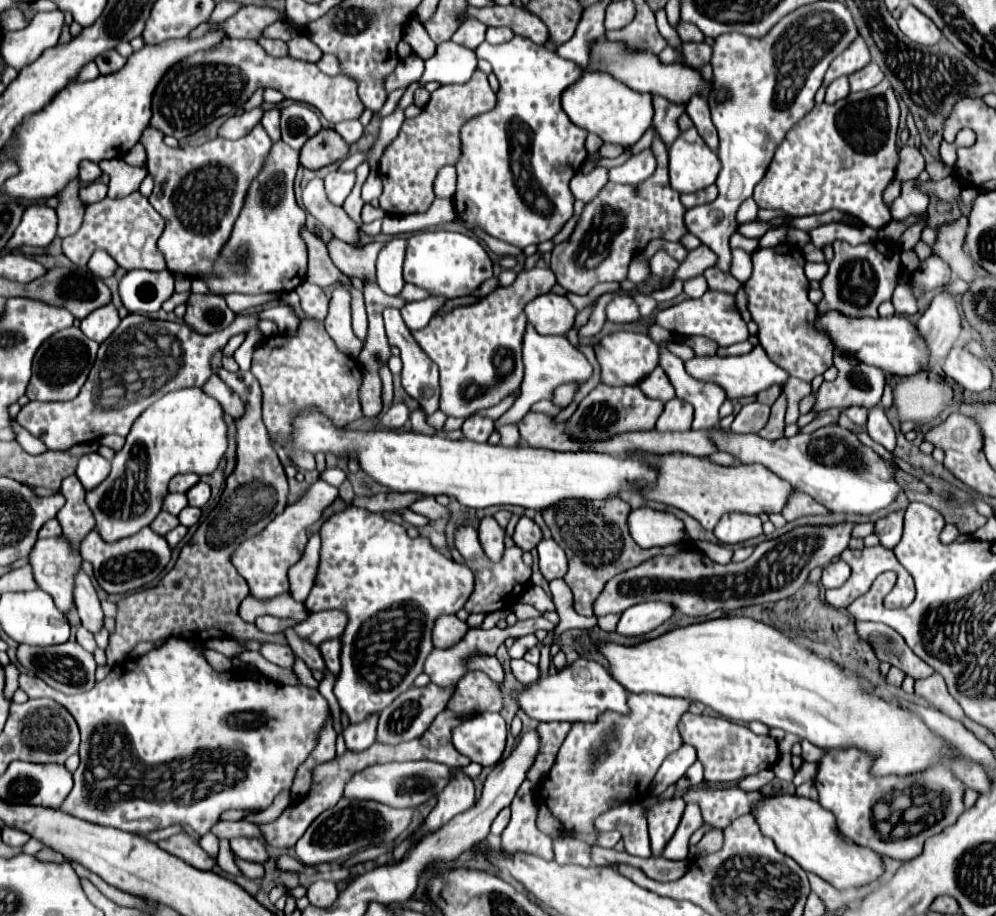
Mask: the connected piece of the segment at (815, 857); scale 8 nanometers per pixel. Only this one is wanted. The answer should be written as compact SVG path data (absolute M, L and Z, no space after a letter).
M789 793L771 797L763 795L757 803L753 803L751 815L757 819L761 833L771 837L783 855L789 855L805 871L823 877L837 889L867 885L885 873L879 855L841 835L833 825L835 815L823 809L817 801Z

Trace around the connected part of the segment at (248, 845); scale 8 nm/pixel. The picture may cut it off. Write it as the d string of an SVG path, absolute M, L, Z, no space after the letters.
M235 837L231 841L231 849L237 853L237 857L253 863L265 863L269 861L267 845L261 843L259 839L249 839L249 837Z

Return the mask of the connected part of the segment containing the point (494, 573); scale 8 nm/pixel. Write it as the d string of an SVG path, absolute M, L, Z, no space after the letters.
M461 527L455 533L455 545L457 551L465 557L469 569L475 575L475 591L471 593L469 601L465 603L465 611L467 613L491 613L491 611L501 611L501 609L509 609L513 603L519 601L519 597L523 595L527 583L531 581L531 567L527 567L521 559L521 549L507 547L505 555L501 559L501 563L493 565L485 553L481 553L481 545L477 541L477 531L473 527Z

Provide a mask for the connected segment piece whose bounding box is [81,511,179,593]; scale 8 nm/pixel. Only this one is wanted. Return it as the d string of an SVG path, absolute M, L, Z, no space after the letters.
M161 511L155 517L155 521L149 525L155 533L149 527L145 527L139 533L135 533L131 537L125 537L125 539L119 539L115 543L105 543L99 537L99 533L93 529L81 541L82 560L93 565L95 579L101 585L101 589L105 589L107 593L127 593L127 591L139 589L143 585L149 585L153 579L157 579L159 573L167 567L167 563L171 559L171 549L169 549L165 537L161 537L161 535L175 529L177 525L179 525L179 519L175 515Z

